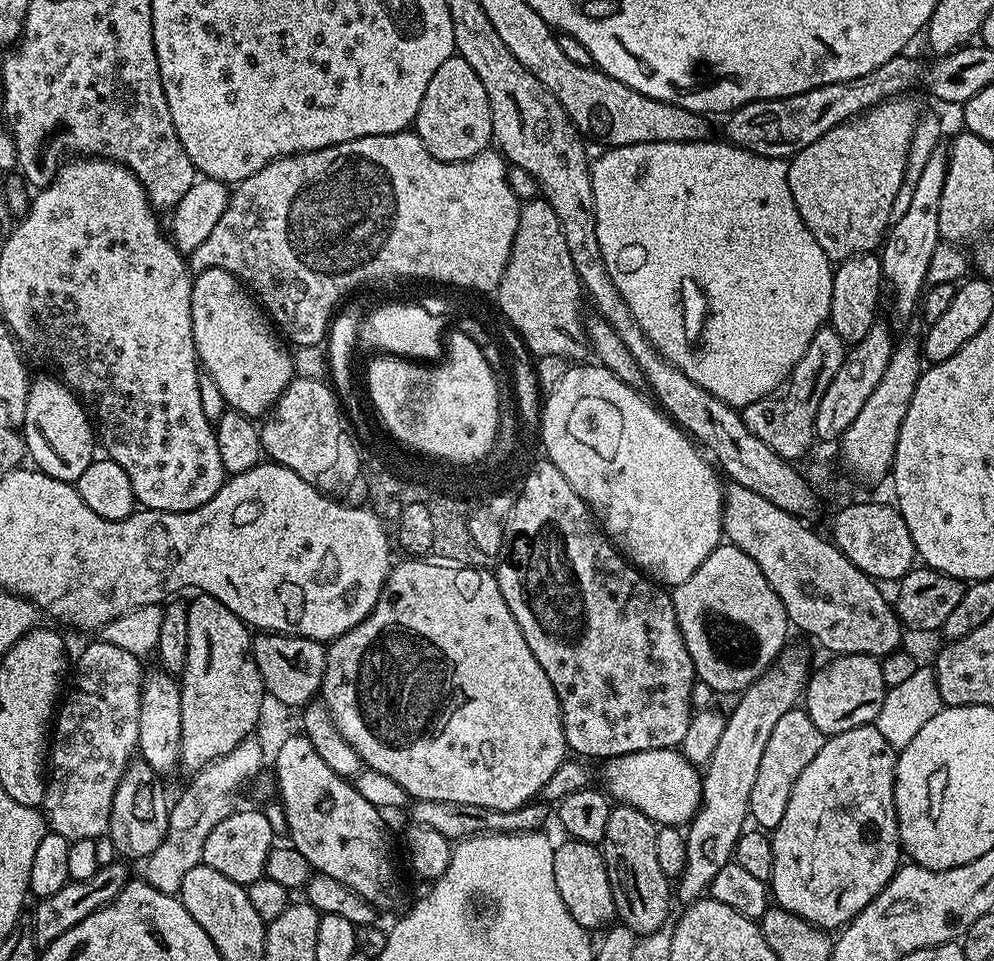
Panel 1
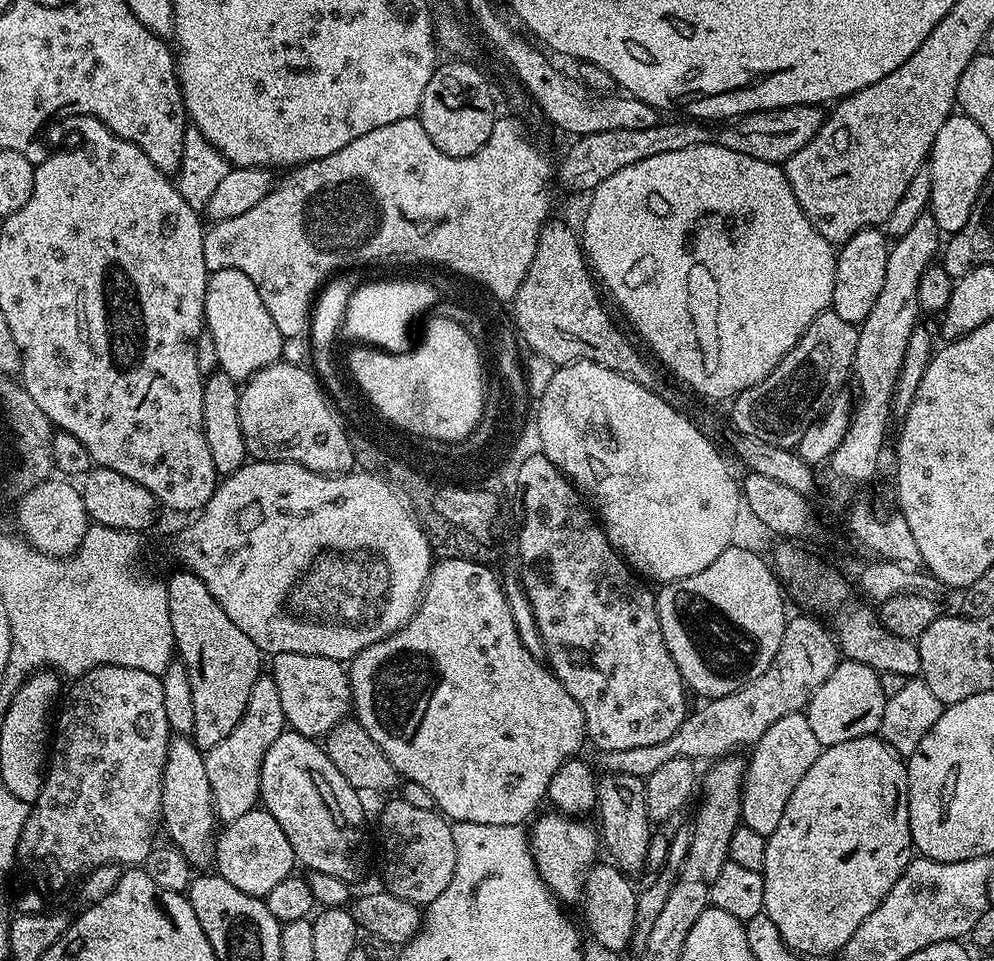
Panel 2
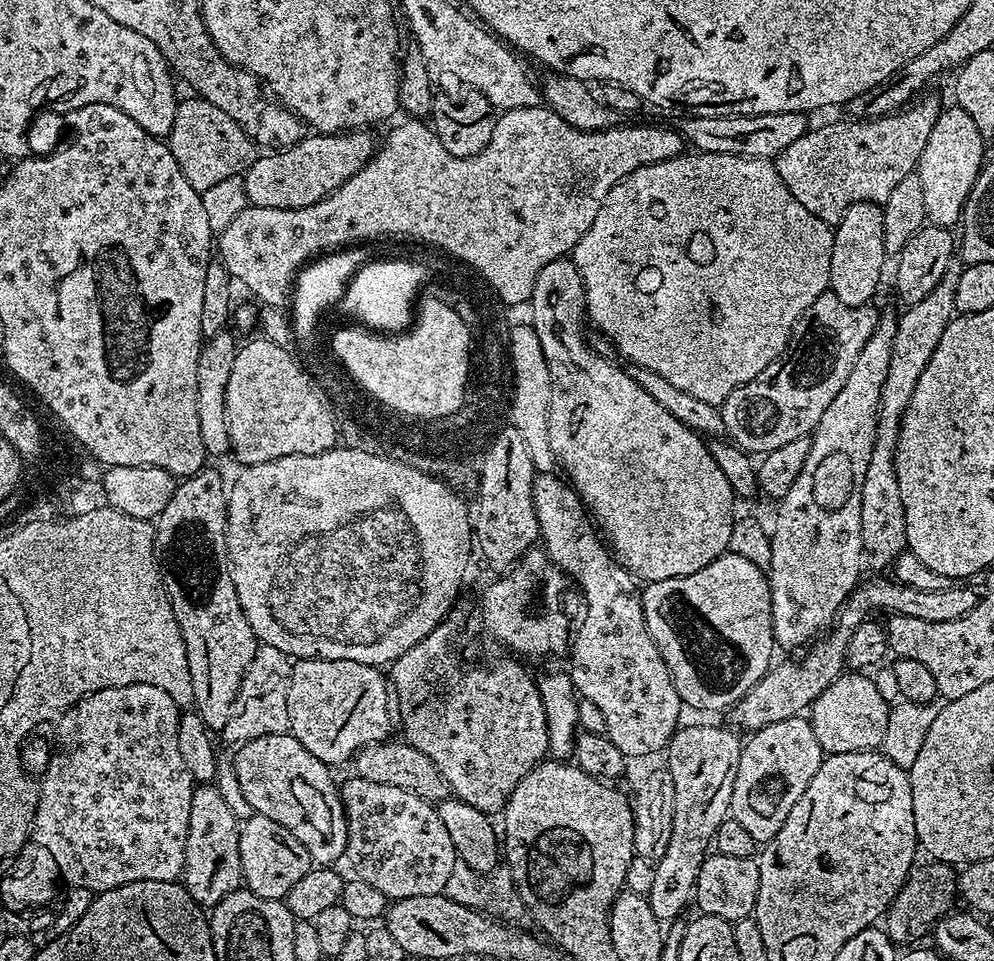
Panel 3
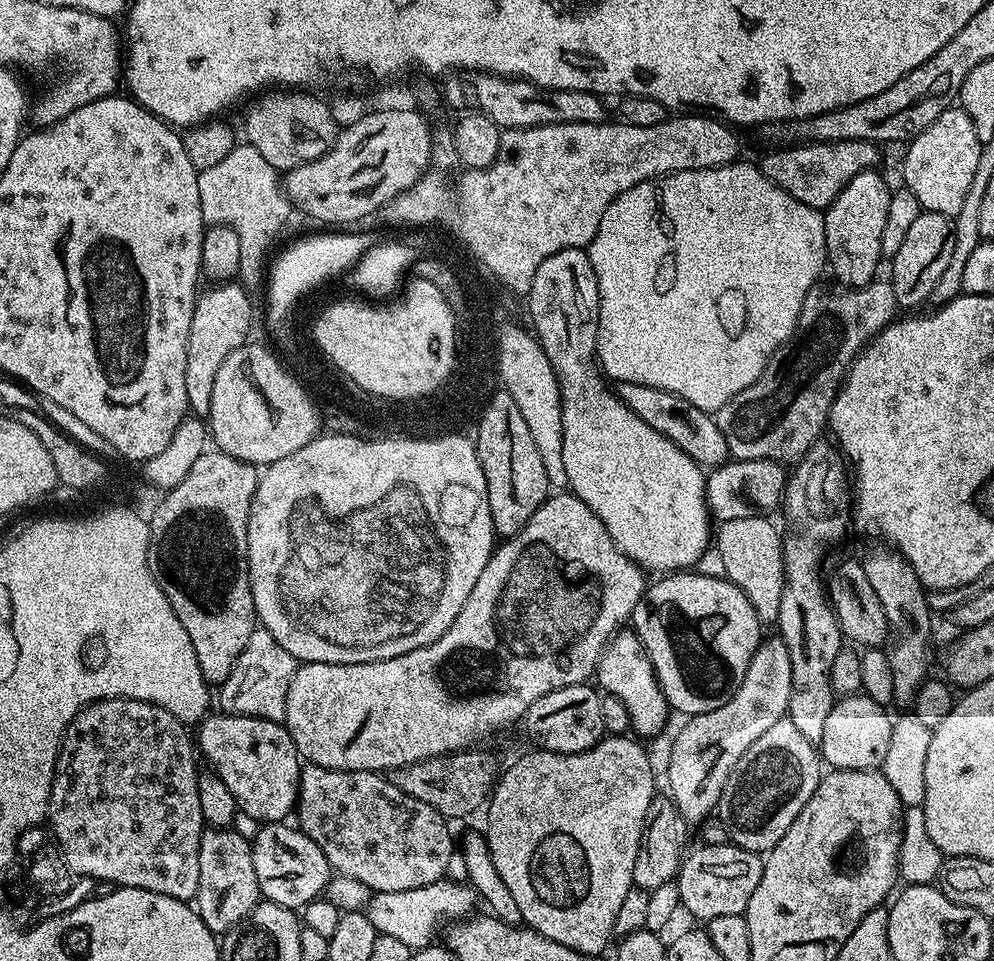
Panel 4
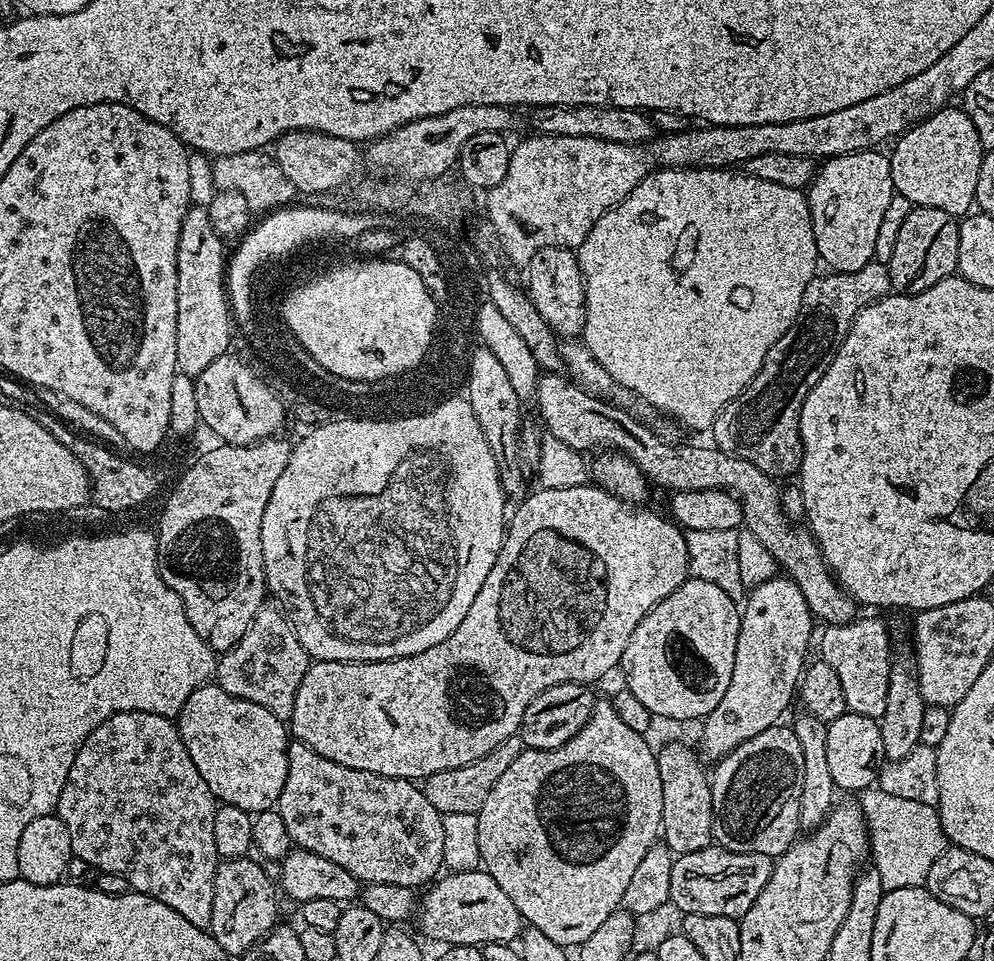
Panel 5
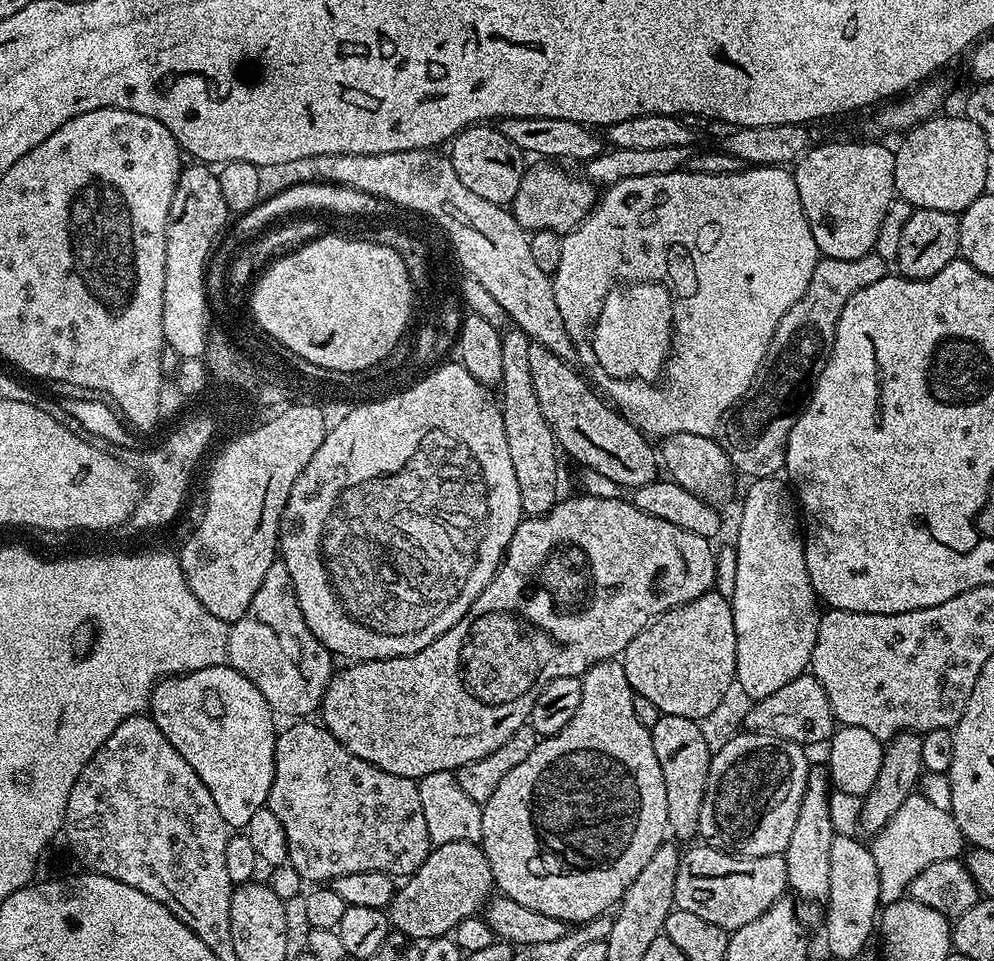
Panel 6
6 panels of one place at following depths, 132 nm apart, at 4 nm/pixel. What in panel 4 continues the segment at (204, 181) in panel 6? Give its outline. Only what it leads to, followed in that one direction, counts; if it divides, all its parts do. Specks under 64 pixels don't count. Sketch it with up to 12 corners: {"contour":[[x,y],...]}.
{"contour":[[243,284],[196,297],[186,342],[186,398],[207,417],[214,377],[252,332]]}

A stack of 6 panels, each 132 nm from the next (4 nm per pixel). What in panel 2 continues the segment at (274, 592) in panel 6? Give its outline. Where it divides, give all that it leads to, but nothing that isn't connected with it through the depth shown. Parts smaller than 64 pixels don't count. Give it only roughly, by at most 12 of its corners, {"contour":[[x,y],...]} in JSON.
{"contour":[[261,674],[238,726],[204,752],[217,821],[257,807],[266,750],[285,730]]}

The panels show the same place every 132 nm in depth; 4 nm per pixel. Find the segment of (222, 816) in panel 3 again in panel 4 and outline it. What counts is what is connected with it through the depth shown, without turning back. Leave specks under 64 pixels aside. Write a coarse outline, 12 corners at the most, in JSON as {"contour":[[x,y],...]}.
{"contour":[[205,827],[194,907],[217,934],[262,899],[249,837]]}

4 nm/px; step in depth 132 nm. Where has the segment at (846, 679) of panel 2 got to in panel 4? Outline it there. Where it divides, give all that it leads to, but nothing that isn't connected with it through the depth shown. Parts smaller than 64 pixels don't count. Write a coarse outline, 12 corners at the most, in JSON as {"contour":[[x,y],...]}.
{"contour":[[839,697],[818,745],[832,770],[883,769],[893,722]]}

